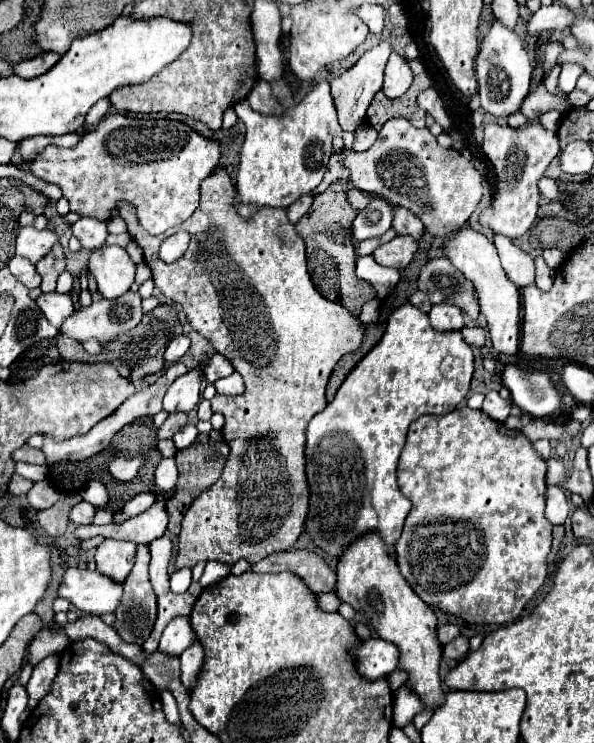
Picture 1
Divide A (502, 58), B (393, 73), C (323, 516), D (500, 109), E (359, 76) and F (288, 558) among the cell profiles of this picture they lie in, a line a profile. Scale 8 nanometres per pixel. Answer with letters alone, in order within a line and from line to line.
A D
B
C
E
F

